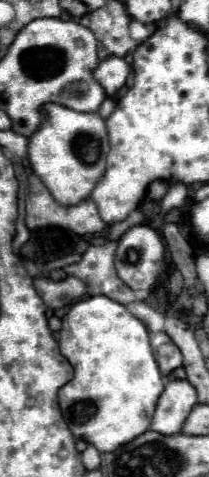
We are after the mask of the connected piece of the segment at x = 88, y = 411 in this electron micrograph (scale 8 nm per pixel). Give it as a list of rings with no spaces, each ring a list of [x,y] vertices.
[[[104,295],[84,297],[64,315],[58,343],[60,353],[74,367],[74,377],[70,381],[72,387],[62,387],[58,391],[60,409],[74,439],[84,439],[100,453],[110,453],[148,431],[156,401],[164,389],[164,381],[150,349],[148,331],[140,319],[136,319],[122,303],[116,303]]]

